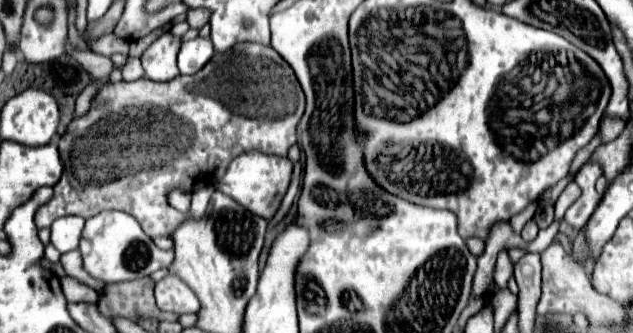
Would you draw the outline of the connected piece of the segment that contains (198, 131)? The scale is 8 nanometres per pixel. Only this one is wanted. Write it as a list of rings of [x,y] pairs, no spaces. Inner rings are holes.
[[[252,43],[250,59],[246,59],[246,55],[234,55],[234,47],[222,55],[216,53],[212,59],[212,65],[206,65],[206,69],[202,69],[206,71],[206,75],[202,75],[202,83],[198,83],[198,87],[196,75],[186,77],[186,83],[184,77],[180,79],[180,75],[168,83],[148,83],[148,91],[152,93],[146,93],[146,85],[142,87],[142,93],[138,93],[136,83],[134,99],[148,97],[148,101],[142,101],[142,107],[138,109],[132,103],[132,83],[102,83],[92,99],[90,111],[84,117],[74,119],[68,125],[66,133],[60,137],[58,149],[64,173],[62,179],[54,185],[54,197],[36,213],[38,229],[50,227],[56,219],[66,215],[88,219],[104,209],[118,209],[138,219],[148,237],[170,237],[170,231],[174,231],[174,227],[178,227],[178,223],[186,219],[184,213],[176,211],[168,203],[168,193],[172,189],[192,193],[198,187],[214,185],[222,179],[230,161],[246,151],[260,151],[284,157],[288,149],[296,143],[296,125],[304,113],[304,93],[296,75],[290,75],[292,67],[272,47],[262,47],[256,43]],[[226,123],[236,125],[236,137],[230,139],[224,135]]]

